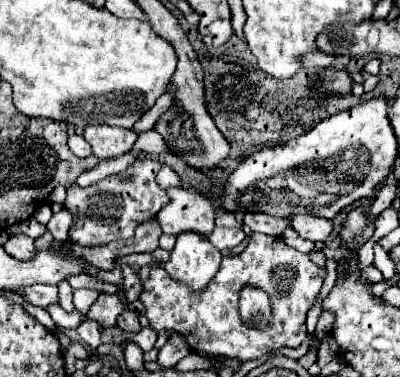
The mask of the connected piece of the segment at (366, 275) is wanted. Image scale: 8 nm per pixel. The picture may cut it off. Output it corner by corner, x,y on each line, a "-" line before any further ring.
373,265
368,266
361,270
361,280
363,282
371,282
373,284
384,280
383,275

